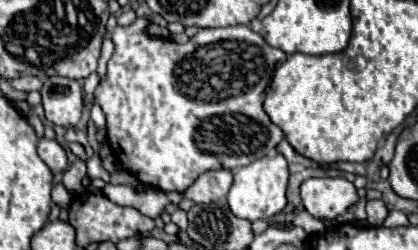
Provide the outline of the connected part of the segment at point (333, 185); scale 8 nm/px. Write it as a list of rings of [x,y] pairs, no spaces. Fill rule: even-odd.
[[[309,178],[301,184],[305,210],[321,222],[331,222],[359,200],[357,190],[345,178]]]

